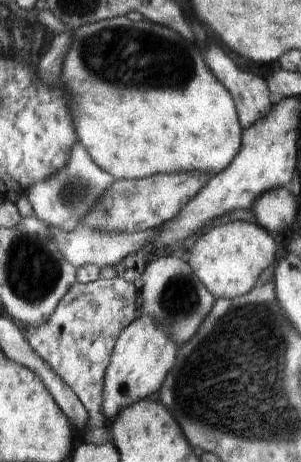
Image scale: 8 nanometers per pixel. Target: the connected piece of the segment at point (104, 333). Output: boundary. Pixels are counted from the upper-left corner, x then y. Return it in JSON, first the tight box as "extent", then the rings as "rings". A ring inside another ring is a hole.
{"extent":[22,277,140,445],"rings":[[[114,277],[80,283],[67,291],[66,297],[59,302],[47,322],[39,327],[27,327],[22,330],[28,347],[44,359],[50,369],[76,394],[88,413],[88,421],[82,433],[83,443],[102,445],[110,442],[108,419],[104,417],[104,373],[110,365],[116,339],[125,327],[134,320],[136,305],[140,301],[139,284]]]}

